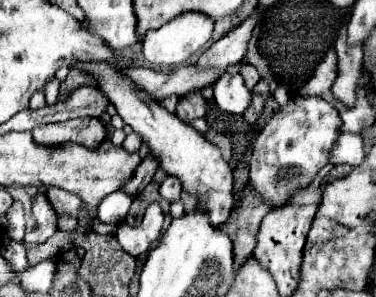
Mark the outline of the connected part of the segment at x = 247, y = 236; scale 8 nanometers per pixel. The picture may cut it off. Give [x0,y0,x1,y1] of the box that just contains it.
[216,190,270,270]

